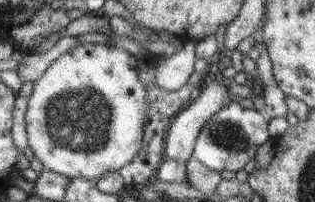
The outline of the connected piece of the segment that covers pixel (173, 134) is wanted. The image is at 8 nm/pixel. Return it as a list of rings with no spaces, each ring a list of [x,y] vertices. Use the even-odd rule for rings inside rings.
[[[208,79],[203,86],[202,92],[199,94],[195,101],[188,103],[176,116],[175,121],[171,123],[171,127],[167,129],[167,139],[165,139],[165,159],[171,161],[181,161],[186,163],[189,161],[194,152],[194,147],[197,141],[197,136],[201,131],[201,127],[213,116],[223,105],[238,101],[238,103],[245,107],[245,109],[255,110],[254,101],[249,98],[242,98],[232,95],[226,91],[227,88],[223,86],[216,79]]]

